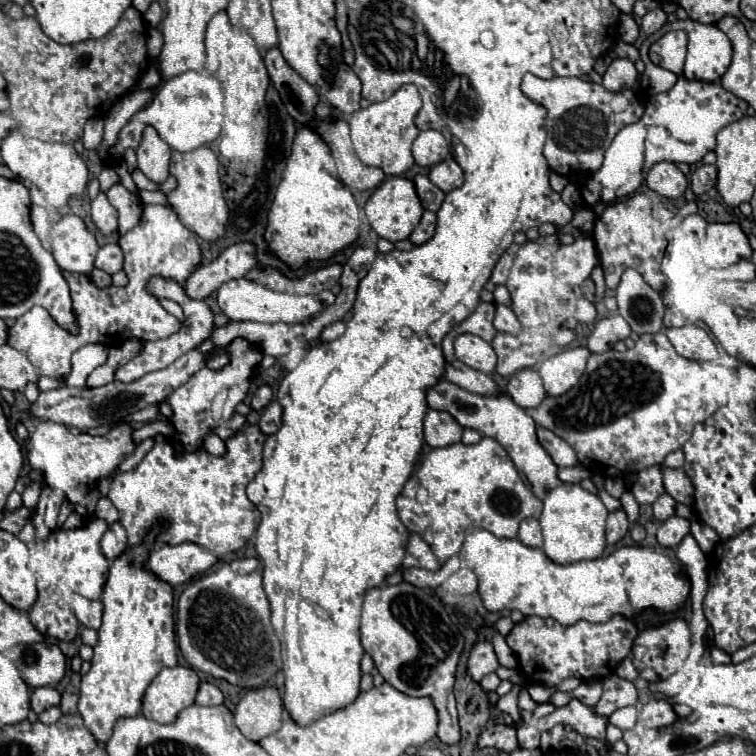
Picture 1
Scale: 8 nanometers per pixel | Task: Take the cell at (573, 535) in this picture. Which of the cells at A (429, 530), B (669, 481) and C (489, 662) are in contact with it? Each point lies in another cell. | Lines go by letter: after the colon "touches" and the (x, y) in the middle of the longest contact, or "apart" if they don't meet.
A: touches (542, 509)
B: apart
C: apart

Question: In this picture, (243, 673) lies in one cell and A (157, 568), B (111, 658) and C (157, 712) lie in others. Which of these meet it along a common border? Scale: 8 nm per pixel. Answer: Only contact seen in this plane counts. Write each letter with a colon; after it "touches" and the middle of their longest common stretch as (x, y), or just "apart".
A: touches (199, 575)
B: touches (175, 624)
C: touches (194, 669)

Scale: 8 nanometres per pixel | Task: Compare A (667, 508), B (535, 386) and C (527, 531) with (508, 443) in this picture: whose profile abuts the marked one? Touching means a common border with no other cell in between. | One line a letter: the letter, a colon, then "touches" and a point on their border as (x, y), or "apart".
A: apart
B: touches (514, 400)
C: apart

